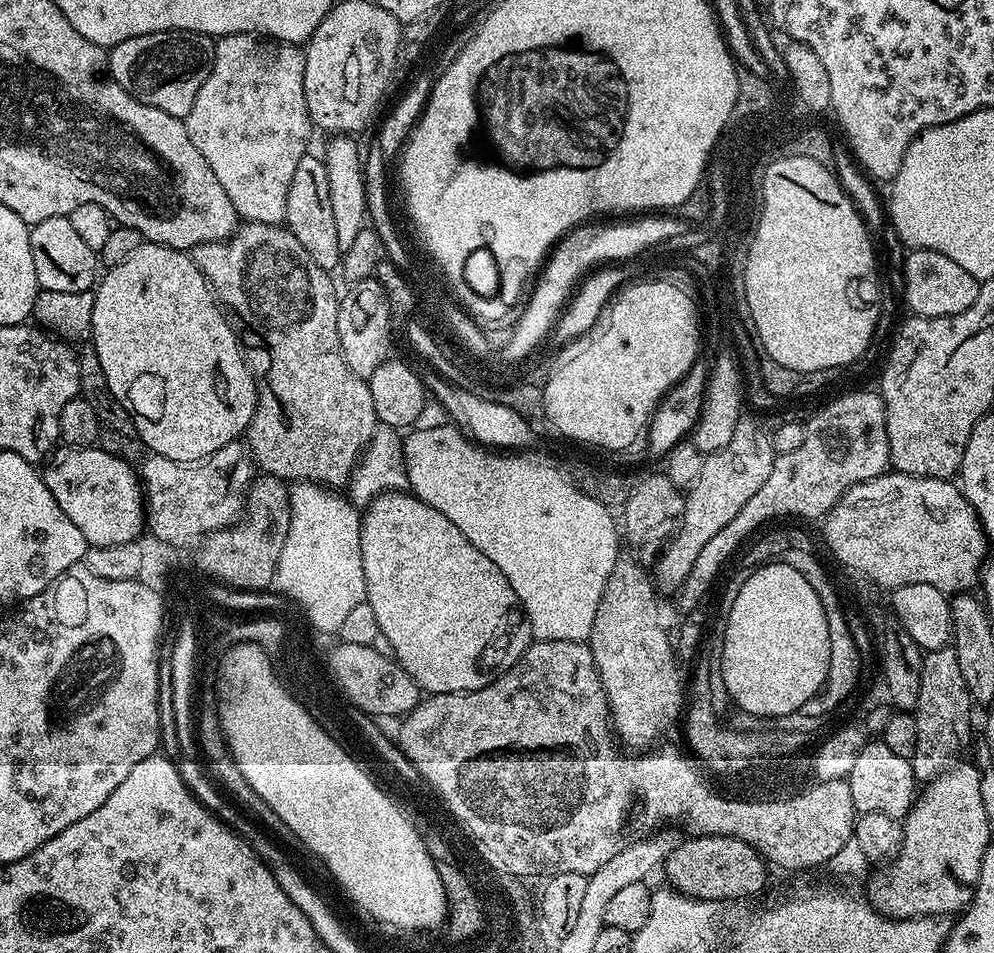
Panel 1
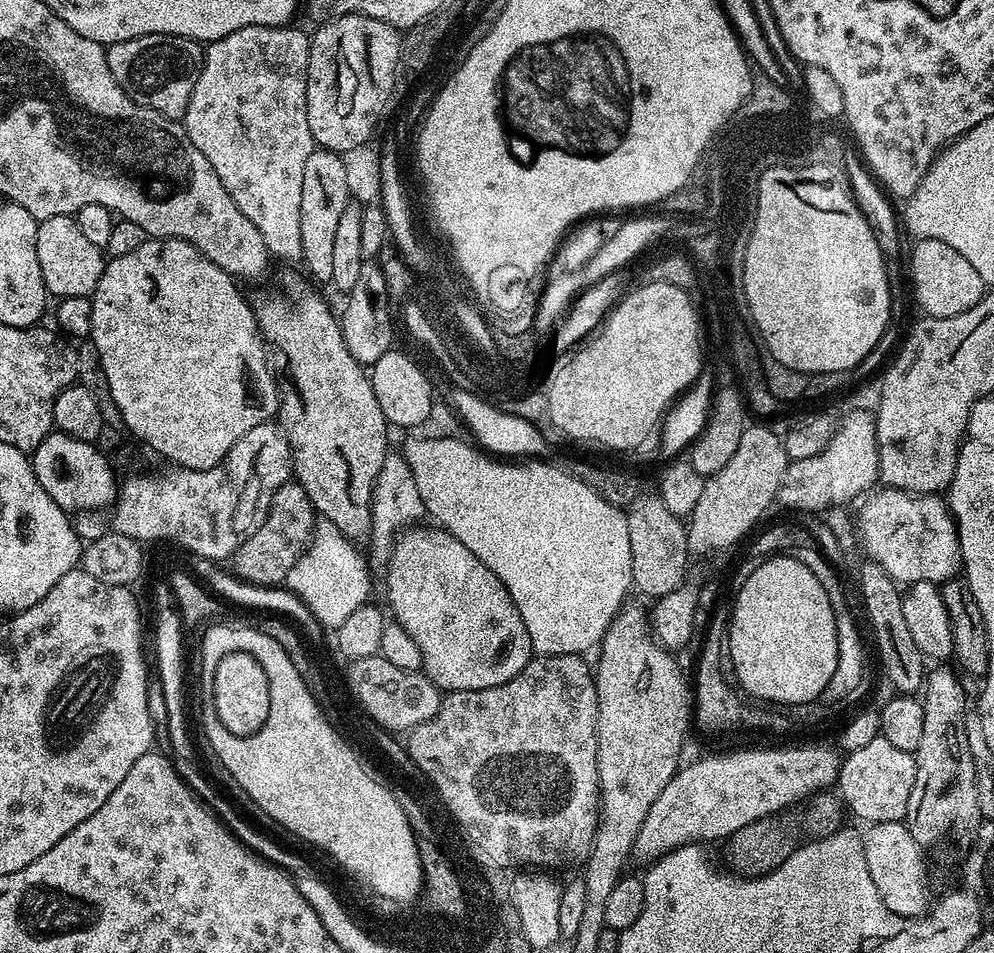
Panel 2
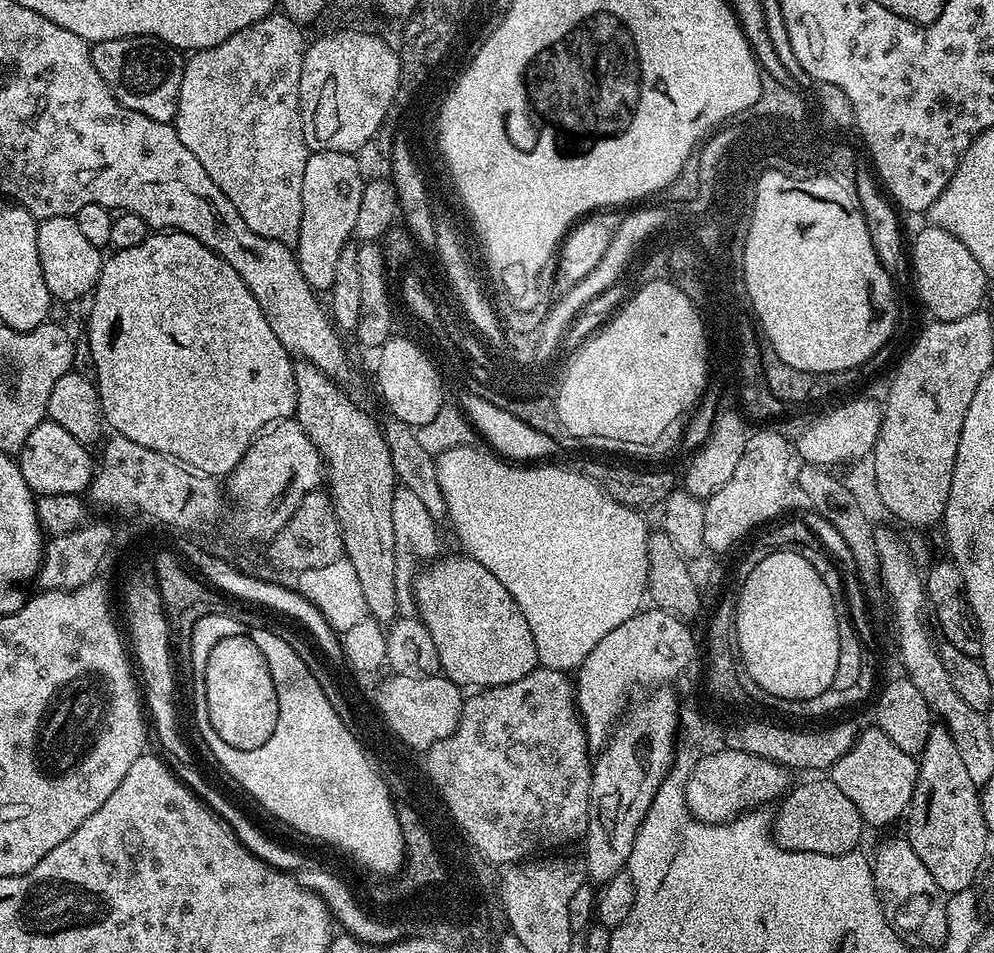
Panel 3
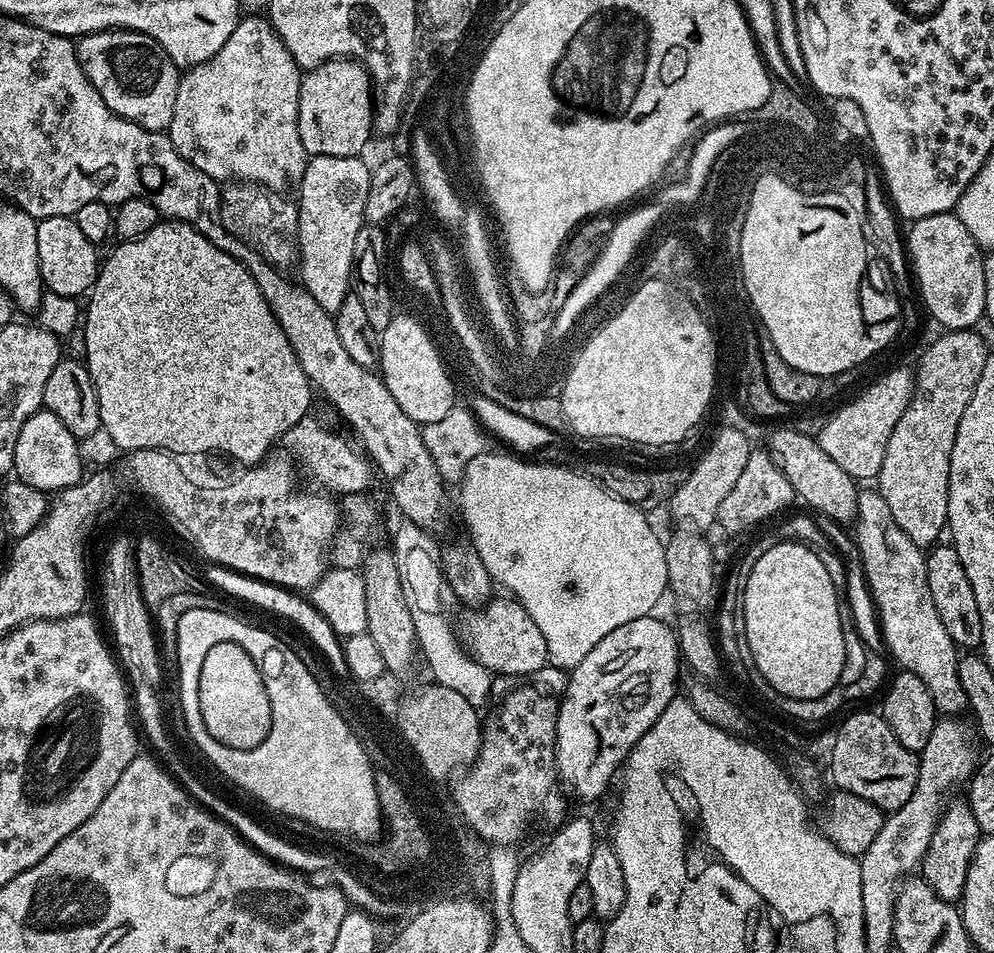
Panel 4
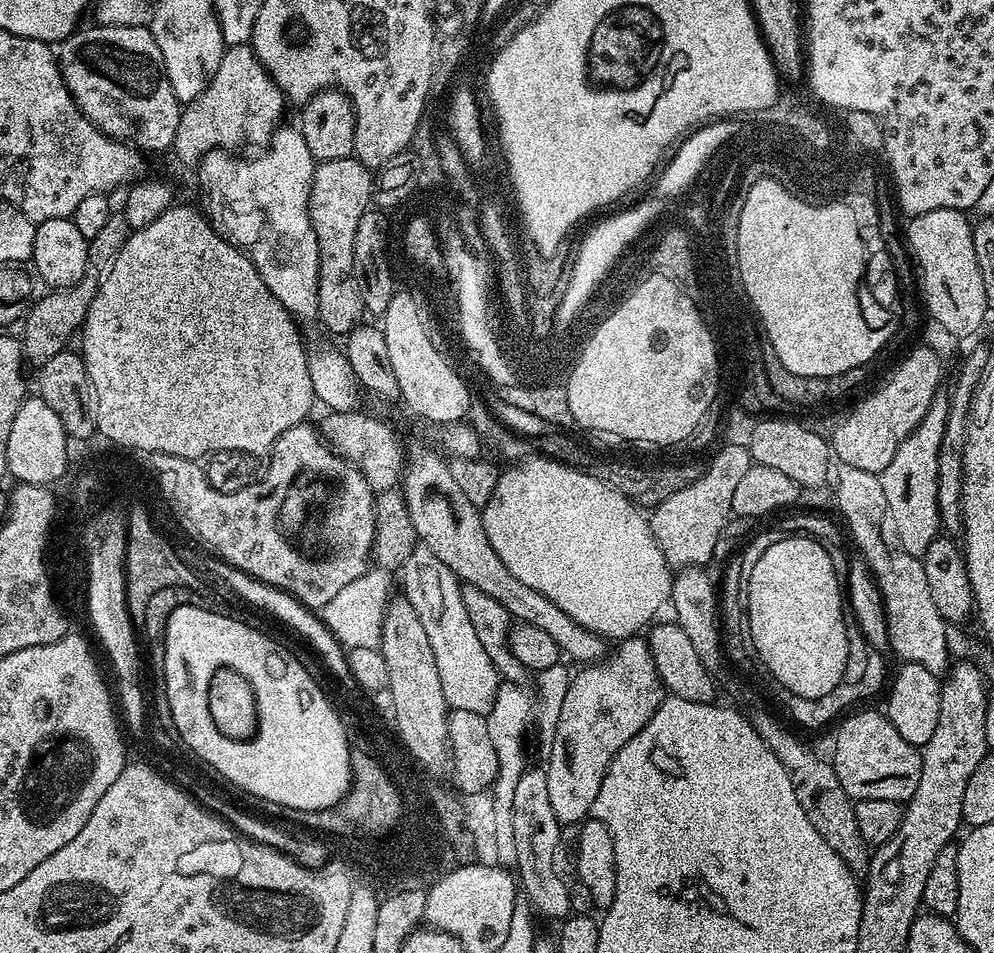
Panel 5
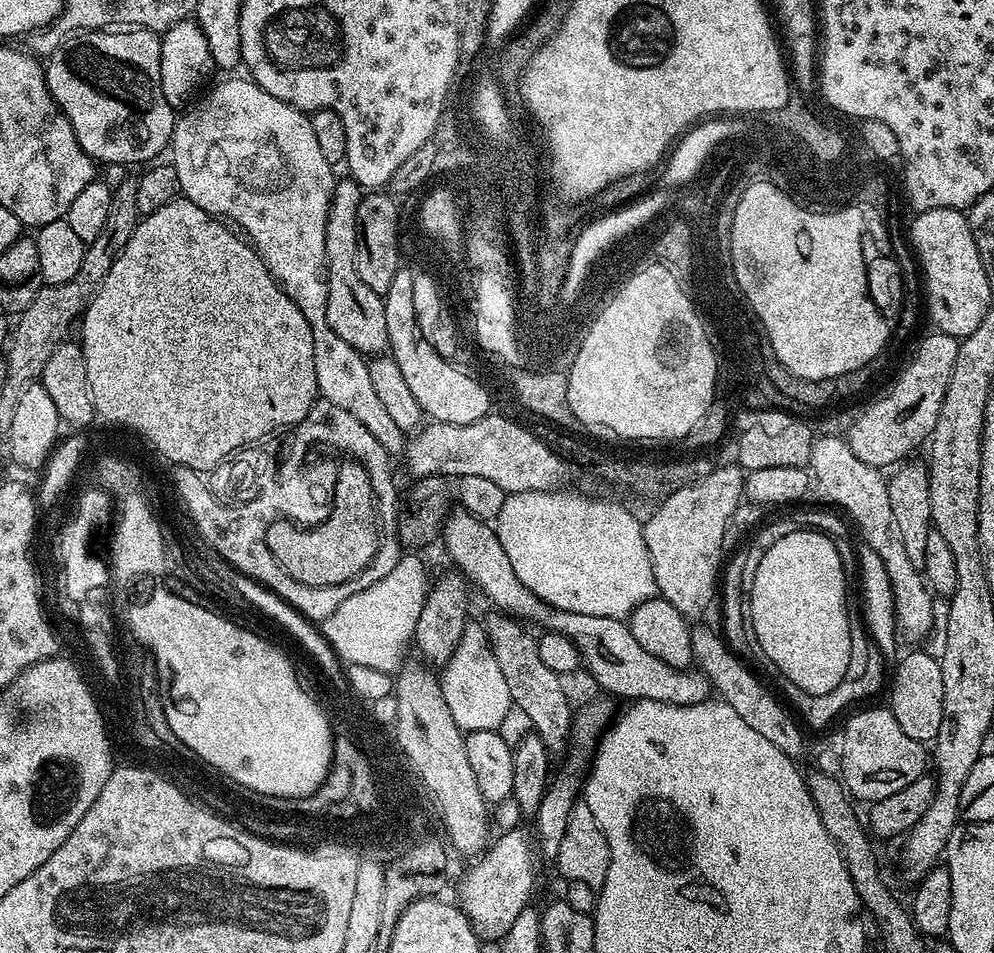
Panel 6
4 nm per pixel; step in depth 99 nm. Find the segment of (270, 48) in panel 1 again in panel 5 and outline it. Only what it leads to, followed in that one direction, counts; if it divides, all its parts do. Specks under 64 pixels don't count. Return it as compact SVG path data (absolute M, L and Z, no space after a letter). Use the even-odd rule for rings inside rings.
M248 44L229 47L224 53L222 62L218 62L218 70L214 70L214 78L190 103L183 105L178 122L176 137L172 148L176 156L186 163L195 165L206 152L220 150L236 150L239 144L260 144L264 146L275 137L276 129L281 127L284 116L286 97L284 91L272 80L272 75L262 66L256 57L256 51Z

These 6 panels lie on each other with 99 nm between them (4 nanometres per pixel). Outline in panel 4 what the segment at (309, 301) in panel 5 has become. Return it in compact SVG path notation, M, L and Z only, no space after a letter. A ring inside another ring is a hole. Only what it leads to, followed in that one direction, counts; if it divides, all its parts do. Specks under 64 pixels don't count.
M232 182L223 189L220 198L220 209L222 210L222 220L228 227L229 232L240 237L245 244L256 249L261 256L270 264L275 264L277 268L287 269L287 264L297 259L298 245L293 239L296 234L296 204L288 201L286 197L280 196L279 191L265 188L262 184L251 182Z

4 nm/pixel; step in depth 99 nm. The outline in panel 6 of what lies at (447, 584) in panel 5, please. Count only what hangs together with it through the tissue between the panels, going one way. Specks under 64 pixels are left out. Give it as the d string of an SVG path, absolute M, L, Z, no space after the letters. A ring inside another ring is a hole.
M470 622L465 626L454 654L450 654L450 662L438 677L442 698L446 698L446 706L450 706L450 714L454 722L458 722L461 732L495 732L509 719L508 711L514 708L510 690L498 667L498 658L494 658L492 647L488 645L488 634L483 623Z

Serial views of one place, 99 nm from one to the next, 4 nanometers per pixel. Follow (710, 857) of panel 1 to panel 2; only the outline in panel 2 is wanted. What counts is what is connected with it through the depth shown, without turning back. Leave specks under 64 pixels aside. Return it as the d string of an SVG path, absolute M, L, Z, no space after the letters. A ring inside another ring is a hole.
M828 790L818 792L808 797L806 806L796 806L791 810L763 817L750 826L739 828L733 836L729 836L726 847L728 860L733 864L729 865L745 878L767 876L778 866L782 866L782 862L786 862L786 858L790 858L790 854L801 847L806 838L815 842L824 839L825 836L833 836L845 823L844 816L846 817L846 809L839 795Z

